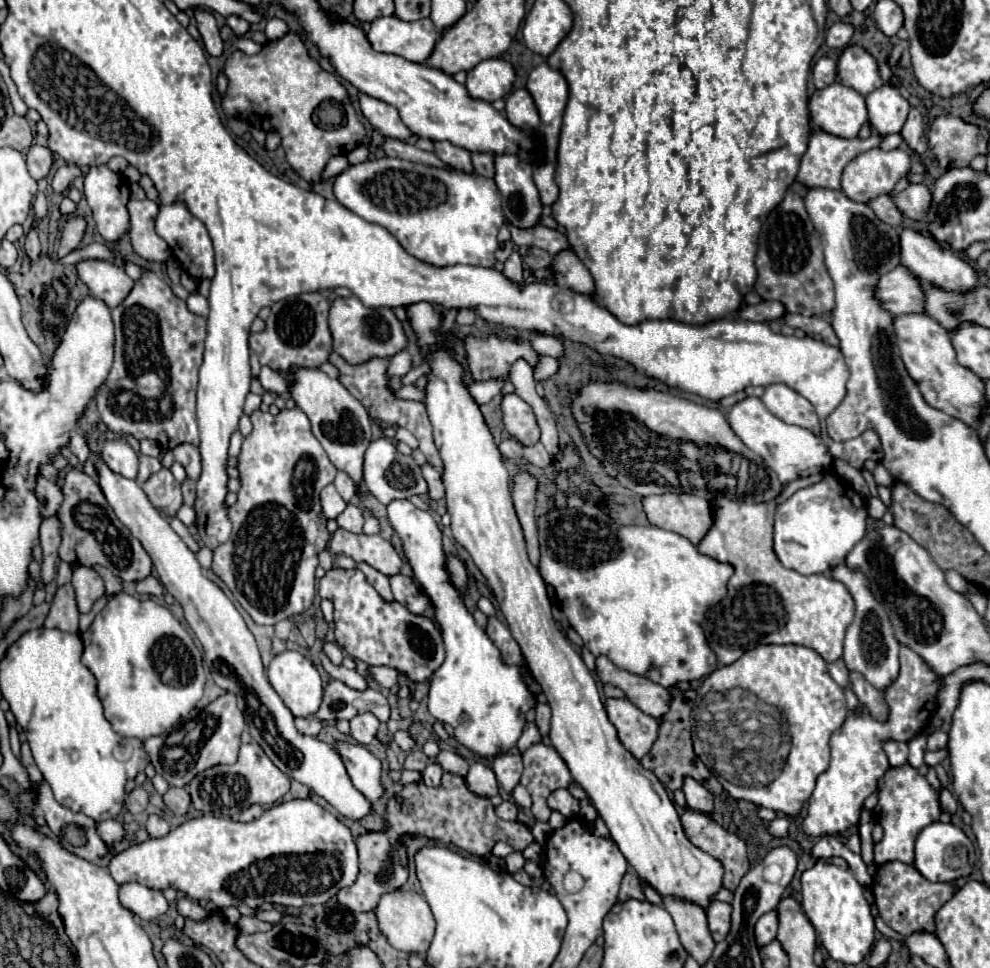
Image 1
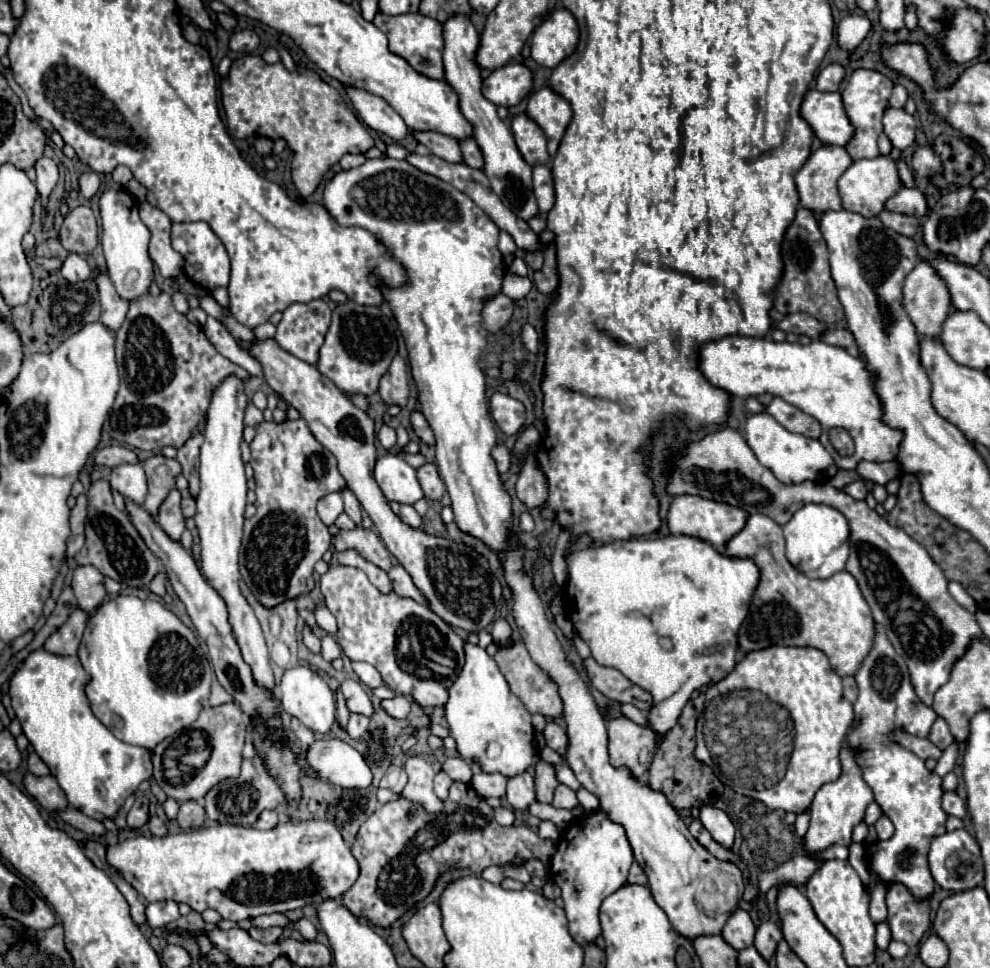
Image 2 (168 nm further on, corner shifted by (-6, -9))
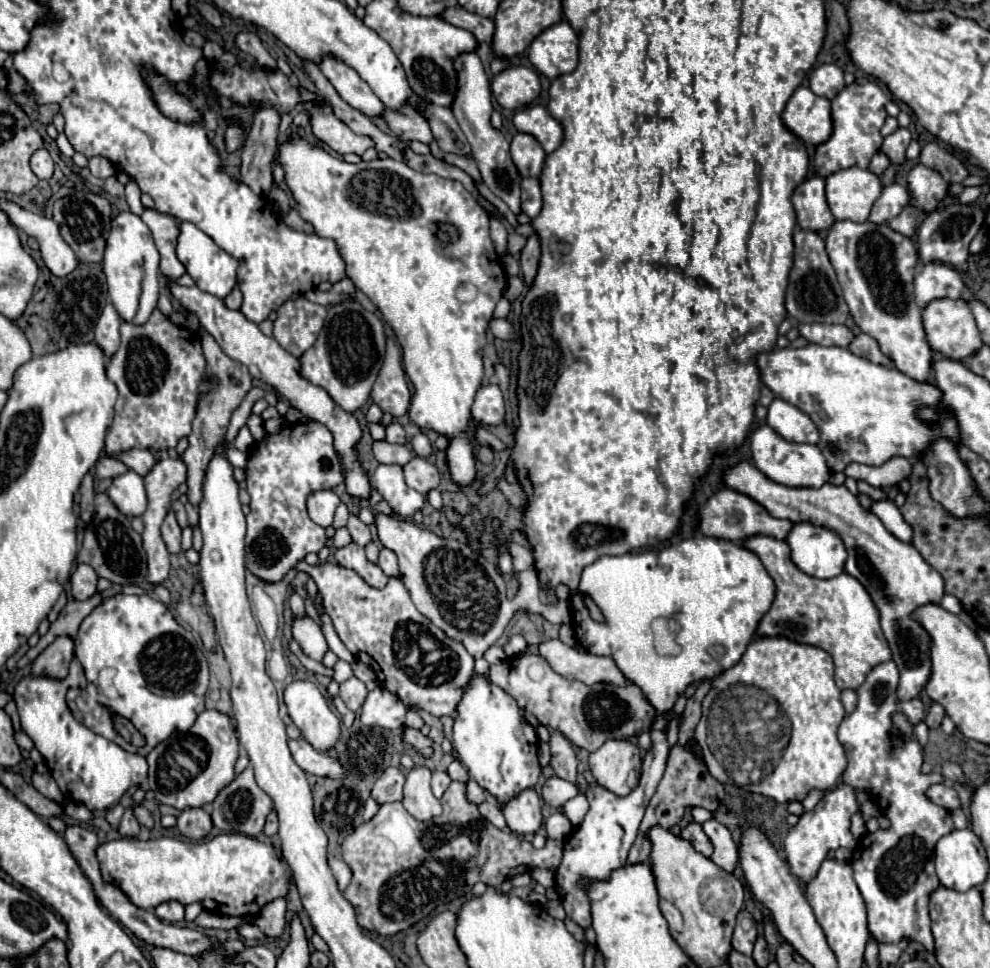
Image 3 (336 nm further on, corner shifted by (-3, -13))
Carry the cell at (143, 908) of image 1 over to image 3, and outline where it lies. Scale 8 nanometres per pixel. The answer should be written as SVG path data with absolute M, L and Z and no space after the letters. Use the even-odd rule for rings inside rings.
M164 901L162 905L158 905L154 909L154 913L162 921L176 923L176 921L182 921L184 919L184 905L180 901Z

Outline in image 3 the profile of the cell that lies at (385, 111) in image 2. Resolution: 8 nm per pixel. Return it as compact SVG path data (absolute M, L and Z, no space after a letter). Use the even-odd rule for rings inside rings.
M326 55L322 57L318 67L346 103L350 103L354 109L360 109L368 117L372 115L382 117L384 103L372 93L366 81L362 81L362 77L354 69L350 69L344 61L338 61L338 57Z

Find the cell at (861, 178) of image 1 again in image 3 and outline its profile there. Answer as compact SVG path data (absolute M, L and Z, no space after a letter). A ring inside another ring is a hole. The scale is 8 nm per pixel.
M850 167L826 177L826 201L838 221L866 221L880 191L878 175L868 169Z

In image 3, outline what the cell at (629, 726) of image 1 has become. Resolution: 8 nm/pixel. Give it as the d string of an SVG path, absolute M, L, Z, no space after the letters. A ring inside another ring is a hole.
M608 739L596 753L590 753L588 765L596 783L618 797L638 787L642 757L640 749L630 741Z

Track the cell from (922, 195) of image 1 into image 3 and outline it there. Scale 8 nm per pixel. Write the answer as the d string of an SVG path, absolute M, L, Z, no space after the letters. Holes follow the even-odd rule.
M892 183L886 185L882 189L882 195L878 197L878 201L874 203L874 209L870 211L868 221L872 223L888 223L890 219L894 219L910 201L910 193L906 187Z

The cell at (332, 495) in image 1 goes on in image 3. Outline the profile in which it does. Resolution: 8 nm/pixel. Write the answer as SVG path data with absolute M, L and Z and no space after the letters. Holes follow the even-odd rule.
M314 491L306 499L308 515L320 527L330 527L332 525L332 517L334 517L334 511L336 511L338 505L340 505L340 499L334 491Z

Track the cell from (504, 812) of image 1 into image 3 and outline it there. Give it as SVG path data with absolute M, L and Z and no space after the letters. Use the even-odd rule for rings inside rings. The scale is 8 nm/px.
M480 803L480 805L478 805L478 811L480 811L482 817L486 817L494 827L498 827L498 829L506 829L506 821L504 821L504 815L502 815L500 805Z

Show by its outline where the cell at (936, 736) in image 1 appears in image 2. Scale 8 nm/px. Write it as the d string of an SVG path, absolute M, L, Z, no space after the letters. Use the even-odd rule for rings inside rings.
M937 719L933 723L931 733L929 733L929 741L933 741L933 745L937 745L941 751L945 751L953 743L953 735L951 735L951 731L943 719Z

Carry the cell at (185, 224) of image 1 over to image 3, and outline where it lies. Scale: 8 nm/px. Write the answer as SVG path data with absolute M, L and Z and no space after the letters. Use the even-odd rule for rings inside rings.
M182 223L180 225L180 237L178 237L178 259L184 263L186 271L190 273L190 277L196 281L196 285L210 293L216 295L220 299L224 299L236 285L236 267L238 261L234 261L234 257L230 257L224 249L220 249L204 231L200 231L194 223Z

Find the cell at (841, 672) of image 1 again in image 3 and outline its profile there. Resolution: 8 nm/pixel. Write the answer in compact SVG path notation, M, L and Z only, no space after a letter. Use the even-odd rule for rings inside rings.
M844 689L844 691L842 691L842 703L844 703L846 715L850 715L850 713L856 709L856 703L858 703L858 695L856 695L856 691L852 691L852 689Z

